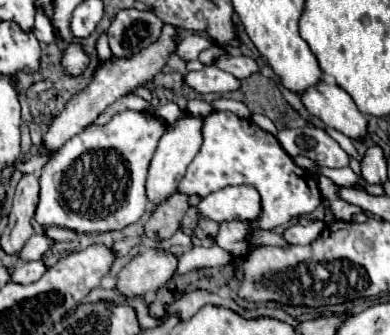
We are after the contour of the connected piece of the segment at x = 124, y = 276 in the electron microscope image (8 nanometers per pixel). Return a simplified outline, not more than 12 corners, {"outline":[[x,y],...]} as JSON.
{"outline":[[146,249],[120,271],[126,297],[158,291],[176,267],[170,251]]}

